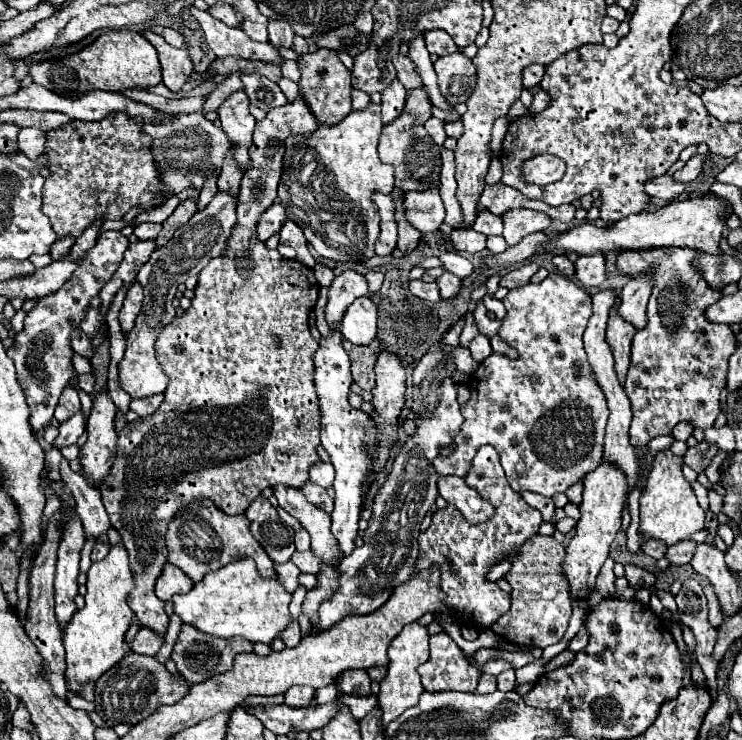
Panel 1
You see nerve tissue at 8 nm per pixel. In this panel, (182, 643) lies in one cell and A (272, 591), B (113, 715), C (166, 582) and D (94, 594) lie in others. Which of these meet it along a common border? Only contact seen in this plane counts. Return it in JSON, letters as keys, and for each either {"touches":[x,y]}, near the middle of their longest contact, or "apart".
{"A":{"touches":[218,636]},"B":{"touches":[184,677]},"C":"apart","D":"apart"}

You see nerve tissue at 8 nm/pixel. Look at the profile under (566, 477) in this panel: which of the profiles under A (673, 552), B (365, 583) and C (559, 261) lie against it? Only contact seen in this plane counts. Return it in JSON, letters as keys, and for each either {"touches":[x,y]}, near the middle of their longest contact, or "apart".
{"A":"apart","B":{"touches":[460,425]},"C":{"touches":[564,274]}}

